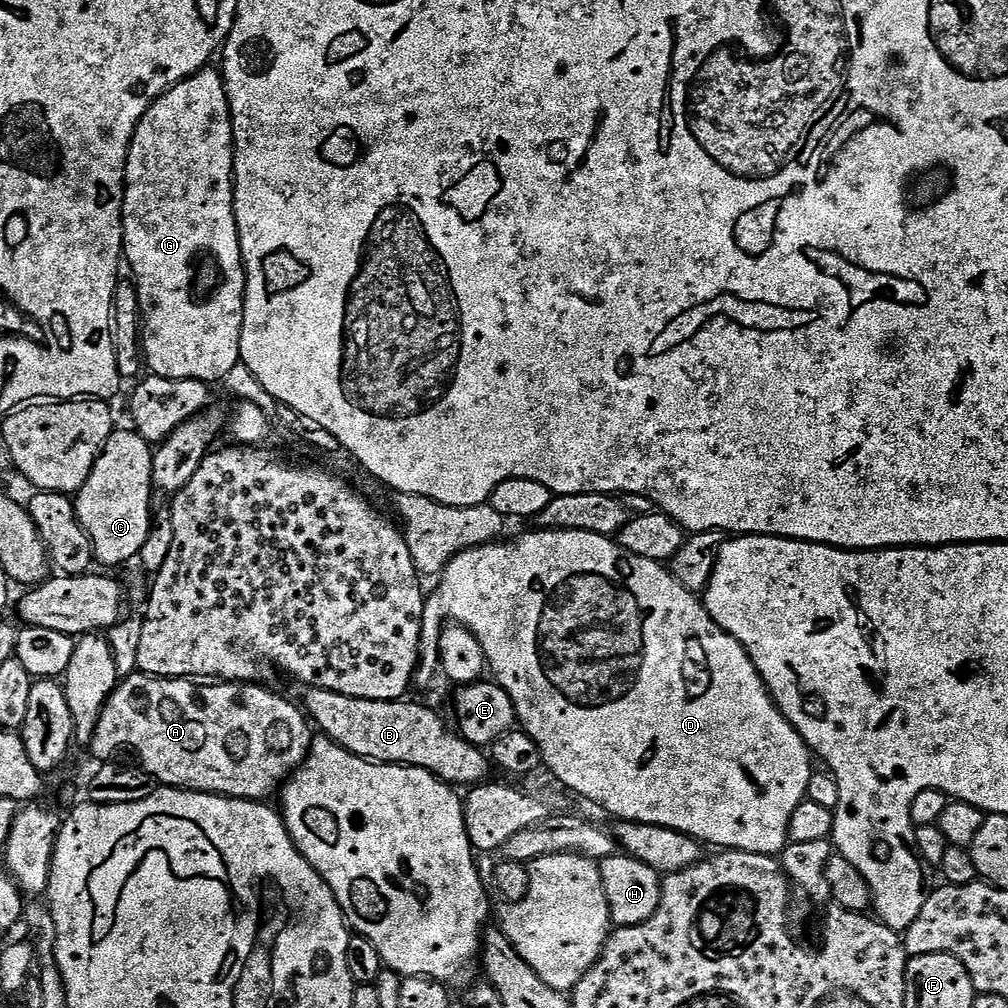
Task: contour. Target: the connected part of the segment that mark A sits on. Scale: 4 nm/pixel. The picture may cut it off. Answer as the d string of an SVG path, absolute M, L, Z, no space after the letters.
M137 670L132 675L123 677L112 693L108 695L108 700L105 702L103 710L100 711L90 751L97 756L97 761L108 762L115 757L112 756L115 752L129 748L140 759L137 760L139 767L145 768L161 785L170 788L182 788L189 792L210 792L213 796L230 796L233 800L267 801L272 798L268 796L274 795L275 792L277 795L281 785L291 780L303 768L304 761L307 760L308 754L312 750L314 739L313 725L303 707L299 703L291 704L286 697L279 696L278 693L271 692L268 688L271 687L260 682L242 684L239 682L197 682L192 678L174 680L162 676L145 676L143 672Z

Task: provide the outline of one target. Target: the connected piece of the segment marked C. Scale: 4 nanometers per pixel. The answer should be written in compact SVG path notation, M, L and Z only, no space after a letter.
M113 431L94 462L90 478L86 478L80 491L75 493L74 503L80 524L90 538L97 561L108 568L135 561L154 525L153 451L153 445L143 440L139 432Z

